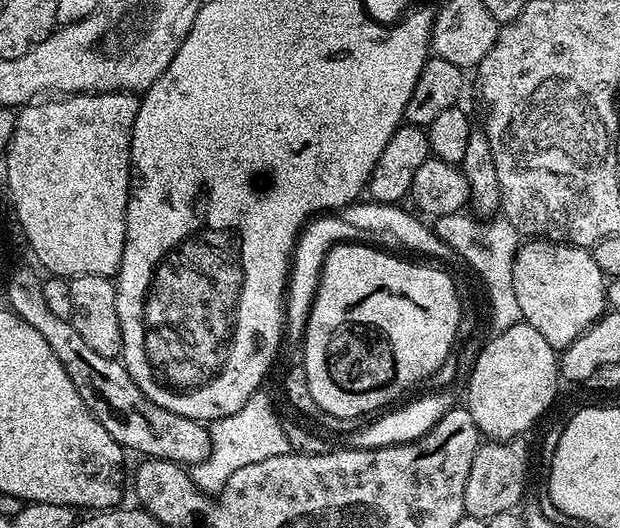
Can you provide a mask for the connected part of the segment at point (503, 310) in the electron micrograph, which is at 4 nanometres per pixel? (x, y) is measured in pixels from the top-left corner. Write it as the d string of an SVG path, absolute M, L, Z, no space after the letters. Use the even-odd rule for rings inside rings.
M456 212L437 216L434 230L458 257L460 255L480 275L479 280L485 286L486 305L490 307L491 330L500 334L521 322L523 315L513 289L513 263L522 241L517 229L503 217L481 221L471 214Z

